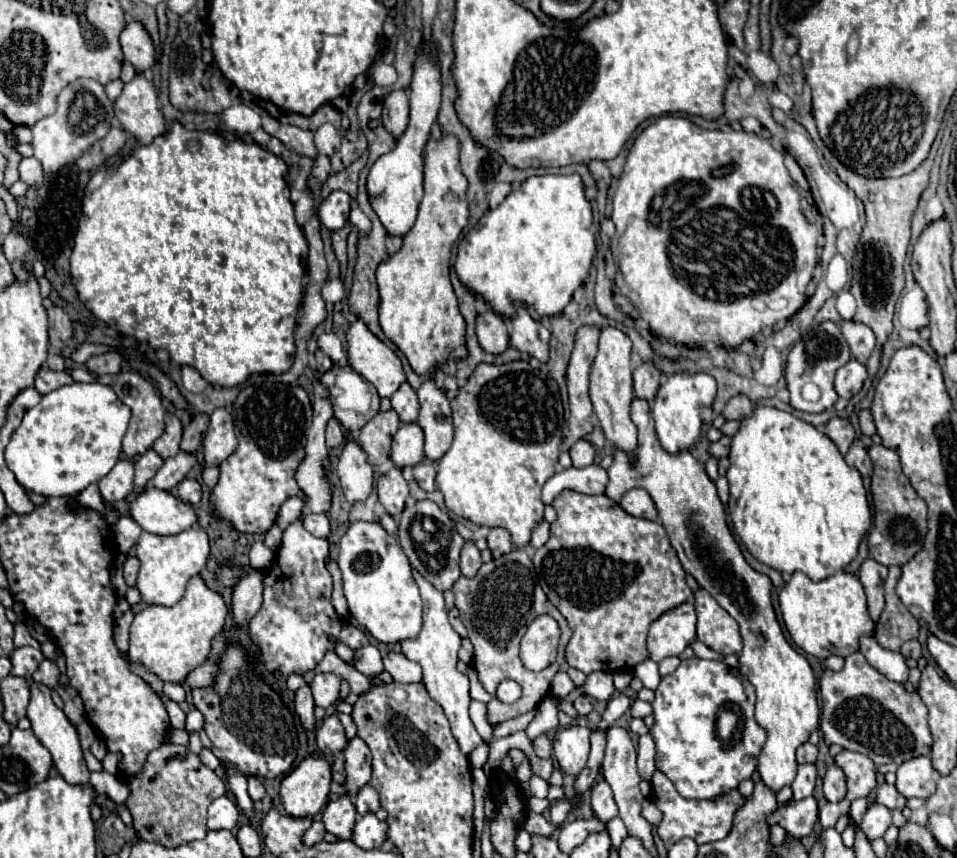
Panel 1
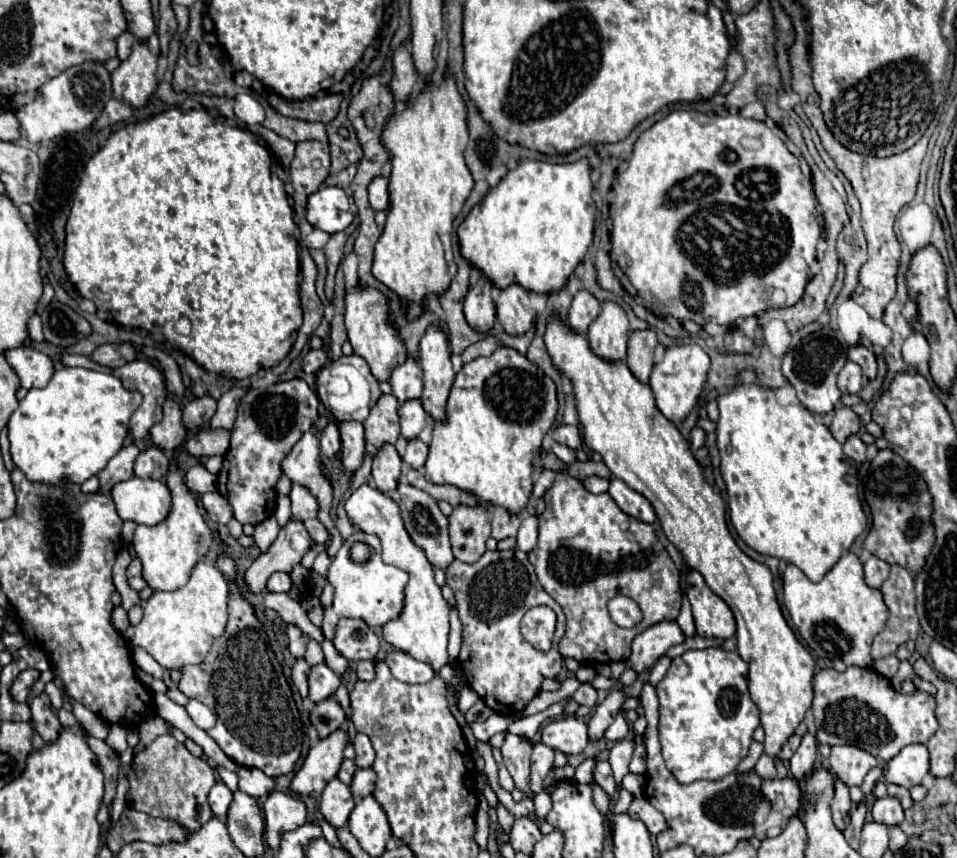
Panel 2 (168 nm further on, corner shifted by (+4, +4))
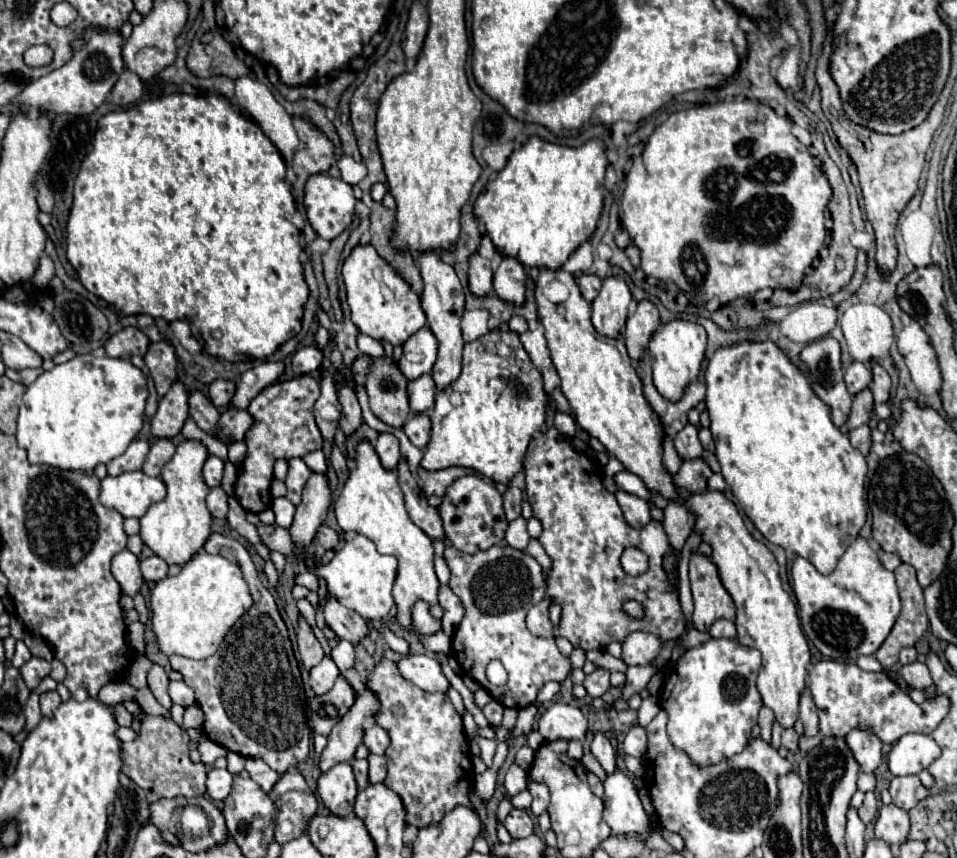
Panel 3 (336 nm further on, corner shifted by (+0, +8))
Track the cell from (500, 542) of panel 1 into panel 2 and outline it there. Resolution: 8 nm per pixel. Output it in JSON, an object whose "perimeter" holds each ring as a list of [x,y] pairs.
{"perimeter":[[[489,507],[491,511],[491,527],[493,527],[493,537],[505,539],[505,537],[515,537],[517,529],[521,525],[521,515],[511,515],[503,507]]]}

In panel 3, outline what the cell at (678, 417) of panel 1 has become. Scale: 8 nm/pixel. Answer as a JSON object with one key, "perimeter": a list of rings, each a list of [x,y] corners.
{"perimeter":[[[671,321],[661,325],[655,335],[651,337],[647,357],[653,367],[653,383],[657,391],[671,403],[679,401],[685,395],[685,389],[689,383],[697,381],[701,363],[705,359],[707,349],[707,333],[701,325],[689,323],[689,321]]]}

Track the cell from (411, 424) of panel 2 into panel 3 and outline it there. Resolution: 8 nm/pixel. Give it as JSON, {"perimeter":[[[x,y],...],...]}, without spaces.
{"perimeter":[[[423,375],[423,379],[415,379],[415,381],[409,381],[409,387],[407,387],[407,393],[409,393],[409,405],[411,405],[411,413],[425,413],[427,409],[433,407],[435,403],[435,383],[431,379],[431,375]]]}

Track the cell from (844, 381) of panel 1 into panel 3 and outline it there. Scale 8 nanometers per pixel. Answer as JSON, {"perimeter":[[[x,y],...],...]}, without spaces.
{"perimeter":[[[851,363],[845,371],[845,383],[847,383],[847,389],[851,395],[859,393],[865,389],[865,385],[871,381],[871,369],[863,363]]]}

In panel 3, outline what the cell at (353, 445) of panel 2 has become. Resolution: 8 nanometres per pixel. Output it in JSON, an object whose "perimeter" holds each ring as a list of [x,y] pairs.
{"perimeter":[[[343,387],[343,391],[339,391],[337,395],[339,395],[339,401],[341,401],[341,405],[343,405],[339,427],[341,427],[343,433],[349,437],[349,435],[353,435],[353,433],[363,425],[361,407],[359,407],[359,401],[357,401],[357,397],[355,397],[355,391],[351,391],[349,387]]]}

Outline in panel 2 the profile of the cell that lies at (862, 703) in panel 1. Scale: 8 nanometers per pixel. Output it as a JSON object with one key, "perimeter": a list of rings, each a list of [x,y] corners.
{"perimeter":[[[847,667],[839,673],[835,669],[821,669],[813,677],[811,711],[817,727],[817,741],[825,745],[855,745],[877,759],[893,759],[909,743],[927,743],[939,729],[935,719],[935,697],[917,689],[913,695],[903,695],[875,669]]]}

